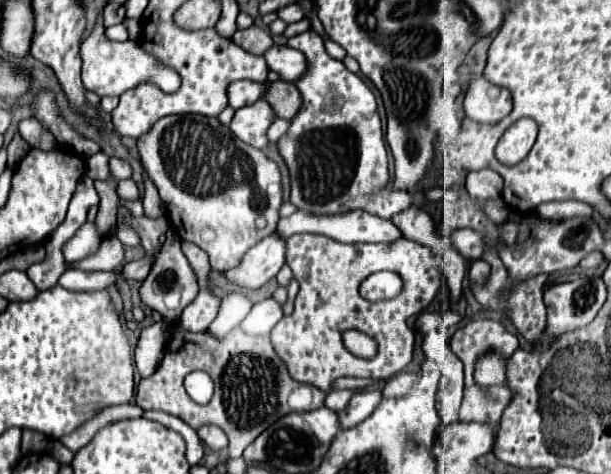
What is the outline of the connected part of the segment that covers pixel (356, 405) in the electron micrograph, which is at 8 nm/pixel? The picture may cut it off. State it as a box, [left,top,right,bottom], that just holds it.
[340,388,382,428]

